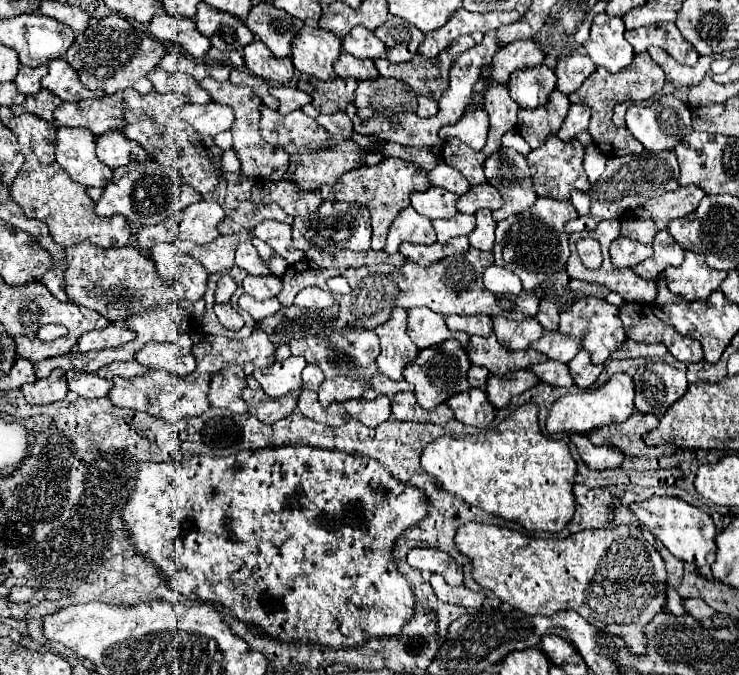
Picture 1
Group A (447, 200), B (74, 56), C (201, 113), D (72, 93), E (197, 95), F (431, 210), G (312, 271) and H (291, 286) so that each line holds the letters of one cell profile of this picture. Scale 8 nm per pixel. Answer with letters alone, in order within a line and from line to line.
A F
B
C
D
E
G H

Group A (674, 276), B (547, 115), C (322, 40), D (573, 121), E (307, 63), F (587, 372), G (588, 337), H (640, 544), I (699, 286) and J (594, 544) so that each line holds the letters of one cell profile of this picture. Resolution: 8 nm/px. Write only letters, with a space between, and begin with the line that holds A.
A I
B
C E
D
F
G
H J

